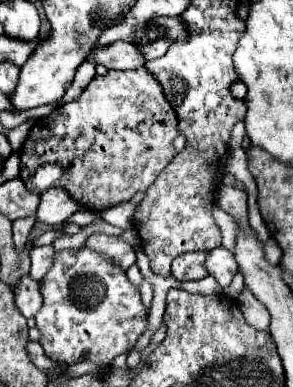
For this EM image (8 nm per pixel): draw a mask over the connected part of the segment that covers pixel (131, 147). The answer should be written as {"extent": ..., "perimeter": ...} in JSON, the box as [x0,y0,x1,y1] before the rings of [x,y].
{"extent":[21,68,177,210],"perimeter":[[[137,68],[137,70],[109,70],[105,76],[95,76],[91,80],[91,84],[83,90],[83,94],[69,102],[69,104],[63,104],[59,108],[55,108],[49,116],[41,118],[29,132],[29,138],[25,140],[23,148],[21,148],[21,180],[25,182],[27,190],[29,192],[35,192],[35,194],[43,194],[45,190],[49,190],[51,186],[61,186],[65,188],[77,202],[81,202],[85,208],[89,210],[105,210],[109,206],[115,206],[115,204],[121,204],[121,202],[127,202],[133,198],[135,192],[145,192],[153,182],[155,178],[161,174],[161,170],[173,160],[173,156],[177,154],[175,148],[173,148],[173,138],[177,136],[177,114],[175,110],[171,108],[171,104],[167,102],[165,94],[163,94],[163,88],[159,86],[159,82],[155,82],[155,78],[151,78],[151,74],[147,74],[147,68]]]}

